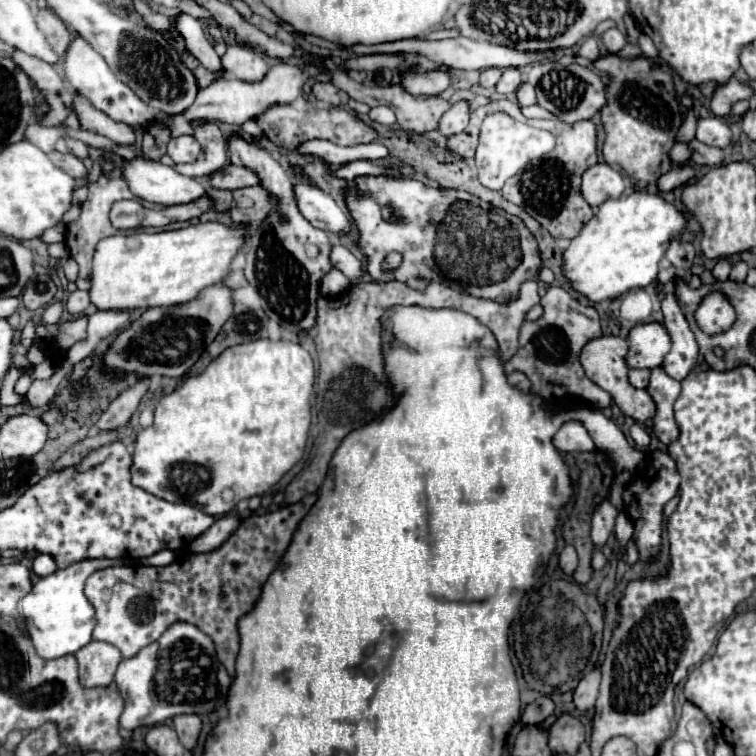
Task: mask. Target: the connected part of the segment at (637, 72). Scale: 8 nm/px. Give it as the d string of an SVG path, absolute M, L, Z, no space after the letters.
M614 53L596 59L594 67L610 75L606 105L600 111L604 125L604 161L626 171L630 177L634 175L632 181L640 187L648 187L652 179L656 183L658 177L672 167L668 151L674 145L674 135L682 123L672 75L660 67L652 67L646 57L624 59Z

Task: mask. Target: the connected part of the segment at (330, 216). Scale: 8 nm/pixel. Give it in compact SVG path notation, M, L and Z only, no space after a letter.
M300 179L294 185L294 195L298 201L300 213L314 227L328 231L328 233L336 233L336 235L350 231L350 221L346 213L336 205L336 201L328 193L324 193L314 183Z

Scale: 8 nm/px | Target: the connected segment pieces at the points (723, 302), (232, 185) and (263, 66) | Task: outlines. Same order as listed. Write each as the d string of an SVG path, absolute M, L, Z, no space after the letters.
M710 293L696 311L696 323L708 335L726 331L734 323L734 319L736 319L736 313L732 305L720 293Z
M226 165L224 169L212 173L208 177L208 183L210 183L210 187L216 187L216 189L234 191L234 189L240 189L240 187L256 185L258 183L258 177L250 169L246 169L246 167Z
M228 45L222 55L222 67L228 75L240 81L260 81L268 71L268 61L250 47Z

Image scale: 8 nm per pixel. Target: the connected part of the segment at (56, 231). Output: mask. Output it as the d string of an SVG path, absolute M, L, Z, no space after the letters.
M60 223L60 225L54 225L52 229L46 229L40 237L42 243L56 243L56 241L64 241L64 233L66 233L66 225Z

